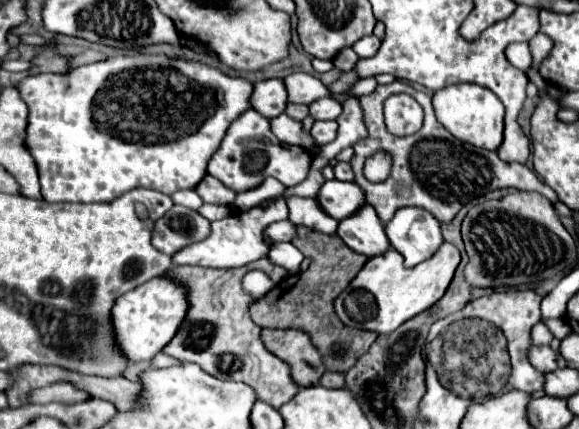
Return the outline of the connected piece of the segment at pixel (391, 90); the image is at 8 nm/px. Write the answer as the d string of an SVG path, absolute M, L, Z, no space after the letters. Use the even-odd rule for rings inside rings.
M394 81L390 85L378 85L376 91L372 91L370 95L362 95L358 99L362 103L362 113L364 113L364 123L366 123L366 129L368 129L368 137L360 139L354 145L354 157L352 157L350 165L356 173L354 181L364 189L366 201L378 211L378 215L384 223L388 223L400 207L408 207L408 205L424 207L440 223L450 223L466 203L470 203L472 199L476 199L476 197L480 197L488 191L494 191L494 189L536 191L536 193L548 197L552 203L558 201L556 193L548 185L538 181L538 177L526 165L506 163L498 157L496 151L478 149L474 145L460 143L456 137L452 137L444 129L444 125L440 125L438 119L434 117L432 97L424 91L414 89L410 83ZM398 93L408 93L416 101L424 101L424 125L414 135L396 137L396 135L386 131L384 113L382 113L384 101L390 95L398 95ZM378 151L386 151L390 155L392 169L390 169L388 179L384 179L382 183L370 183L364 177L364 161Z

